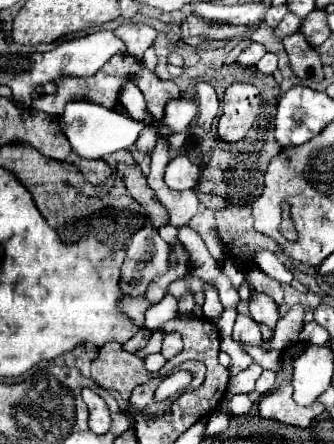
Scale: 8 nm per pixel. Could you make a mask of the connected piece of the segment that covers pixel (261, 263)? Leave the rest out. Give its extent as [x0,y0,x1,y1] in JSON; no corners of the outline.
[254,250,292,284]

